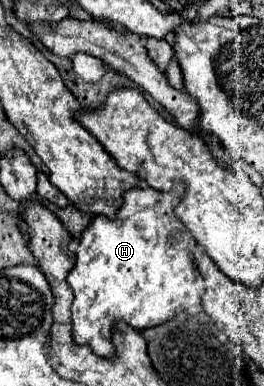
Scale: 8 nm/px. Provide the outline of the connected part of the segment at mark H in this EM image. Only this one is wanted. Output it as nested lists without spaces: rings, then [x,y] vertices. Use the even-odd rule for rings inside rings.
[[[180,185],[168,193],[134,187],[124,195],[124,205],[114,221],[98,215],[84,229],[76,263],[66,277],[74,291],[72,337],[78,345],[89,344],[96,355],[112,357],[114,323],[124,321],[144,331],[166,323],[188,307],[200,305],[204,281],[196,271],[188,245],[194,243],[194,237],[174,213],[180,197]]]

